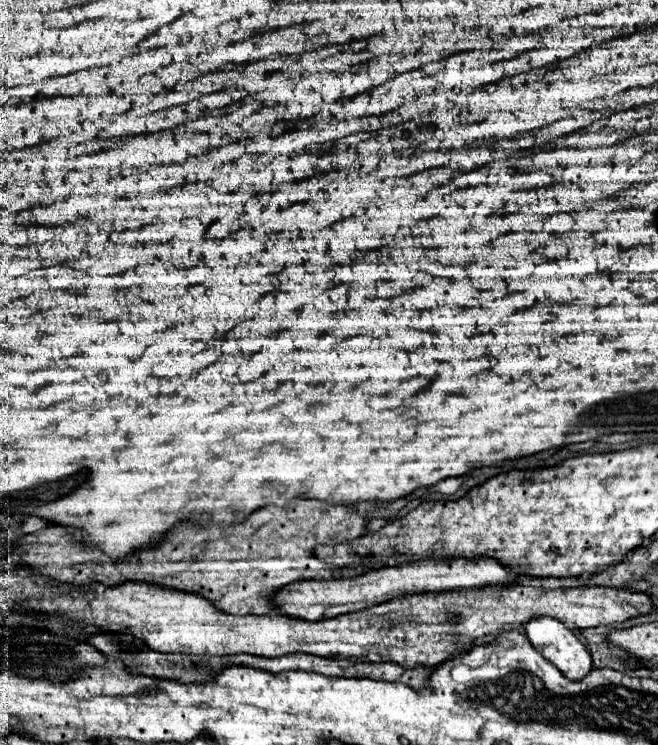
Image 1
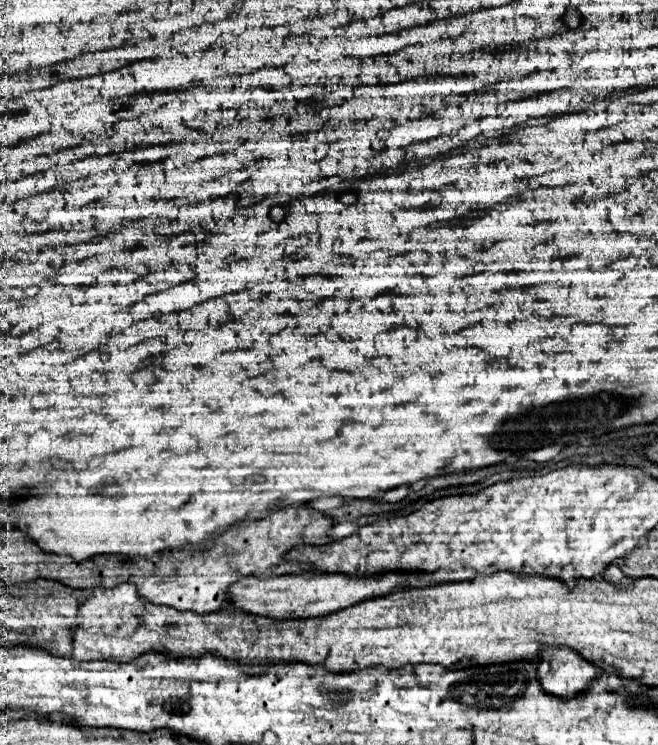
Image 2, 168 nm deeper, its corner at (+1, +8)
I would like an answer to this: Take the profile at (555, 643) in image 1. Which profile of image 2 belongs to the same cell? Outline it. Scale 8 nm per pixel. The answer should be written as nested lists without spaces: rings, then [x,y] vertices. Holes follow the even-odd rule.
[[[560,646],[546,648],[546,652],[542,652],[542,660],[538,664],[538,682],[550,696],[570,698],[574,694],[582,694],[596,678],[596,666],[586,662],[570,648]]]

